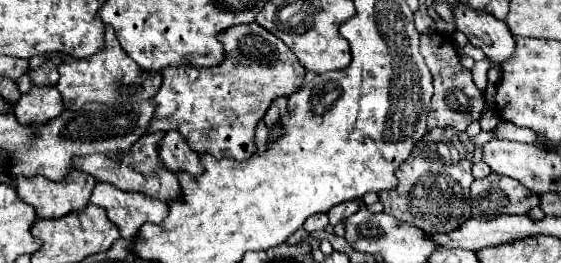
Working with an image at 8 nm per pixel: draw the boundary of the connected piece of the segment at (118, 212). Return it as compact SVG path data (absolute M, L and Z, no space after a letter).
M97 183L89 201L107 211L107 217L119 227L123 239L131 239L147 221L161 223L167 217L163 201L139 193L123 193L109 183Z

